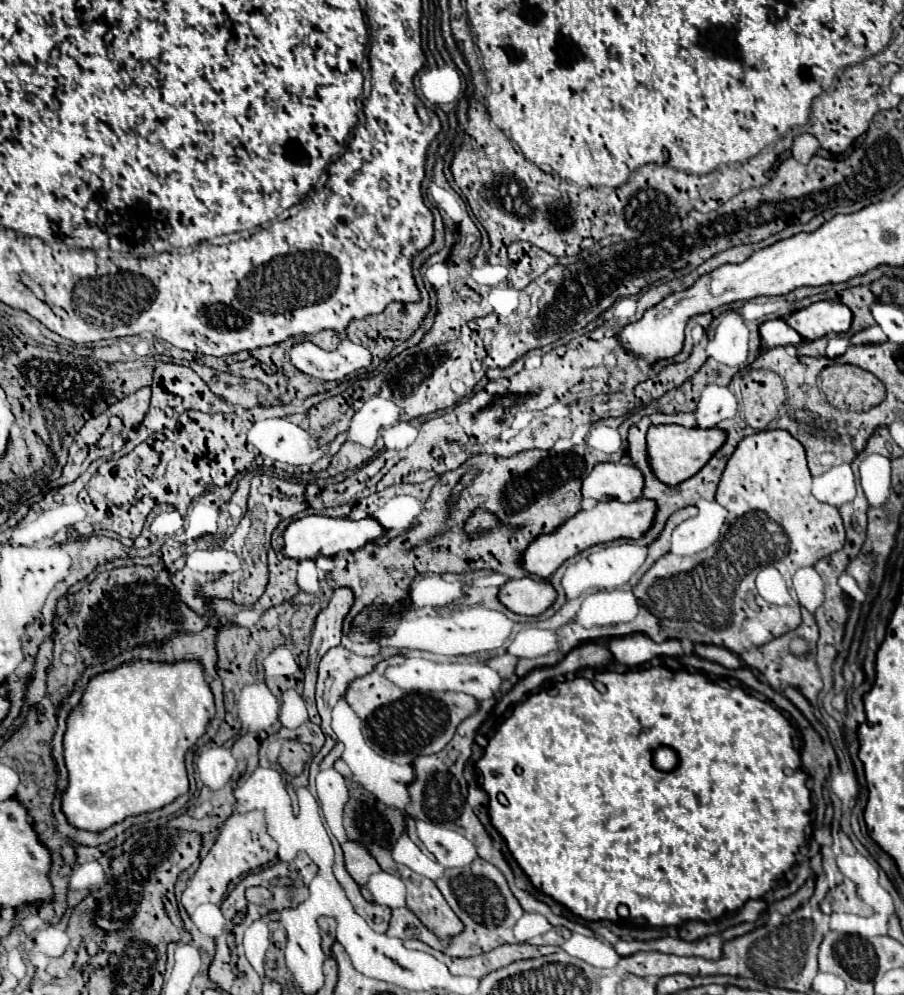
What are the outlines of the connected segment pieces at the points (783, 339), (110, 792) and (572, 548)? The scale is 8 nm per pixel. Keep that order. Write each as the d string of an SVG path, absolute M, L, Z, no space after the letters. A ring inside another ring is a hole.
M766 321L760 325L760 337L762 337L762 349L778 347L778 345L798 345L802 343L802 337L798 331L794 331L786 321Z
M132 659L92 677L80 703L66 719L64 763L68 769L68 787L62 793L62 811L68 823L84 831L102 833L128 817L162 809L188 793L184 755L206 733L206 725L214 715L214 695L204 679L202 663L196 659L176 663ZM146 713L150 713L150 725L140 725Z
M612 499L612 501L596 503L594 509L580 511L578 515L574 515L568 523L564 523L564 527L560 527L560 531L556 531L556 535L540 535L540 539L536 539L536 543L532 543L528 547L528 551L524 553L524 567L528 567L530 573L548 579L566 559L578 555L580 551L584 551L588 547L610 543L614 539L644 537L648 533L648 529L654 525L654 517L656 517L654 499L638 499L638 501L630 501L630 503Z

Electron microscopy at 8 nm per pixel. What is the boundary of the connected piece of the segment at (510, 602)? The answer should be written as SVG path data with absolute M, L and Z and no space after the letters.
M512 579L500 587L500 601L514 613L540 615L556 601L556 589L542 579Z

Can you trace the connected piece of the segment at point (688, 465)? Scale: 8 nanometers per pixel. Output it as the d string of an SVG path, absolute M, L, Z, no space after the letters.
M654 425L648 429L648 457L650 465L660 481L666 485L678 485L692 475L696 475L710 457L726 443L726 431L712 427L712 429L686 429L680 425Z

